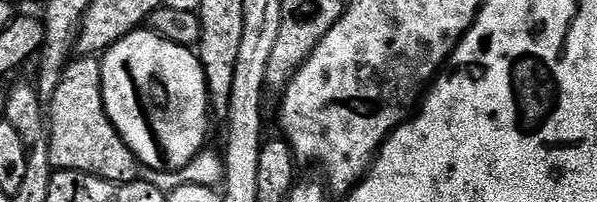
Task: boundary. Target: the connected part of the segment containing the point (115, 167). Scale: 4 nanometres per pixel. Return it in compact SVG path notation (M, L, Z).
M82 54L77 58L67 63L60 82L48 102L51 169L86 172L89 176L113 184L135 183L139 179L138 171L140 171L138 158L123 142L121 134L108 118L104 106L102 61L94 54Z

